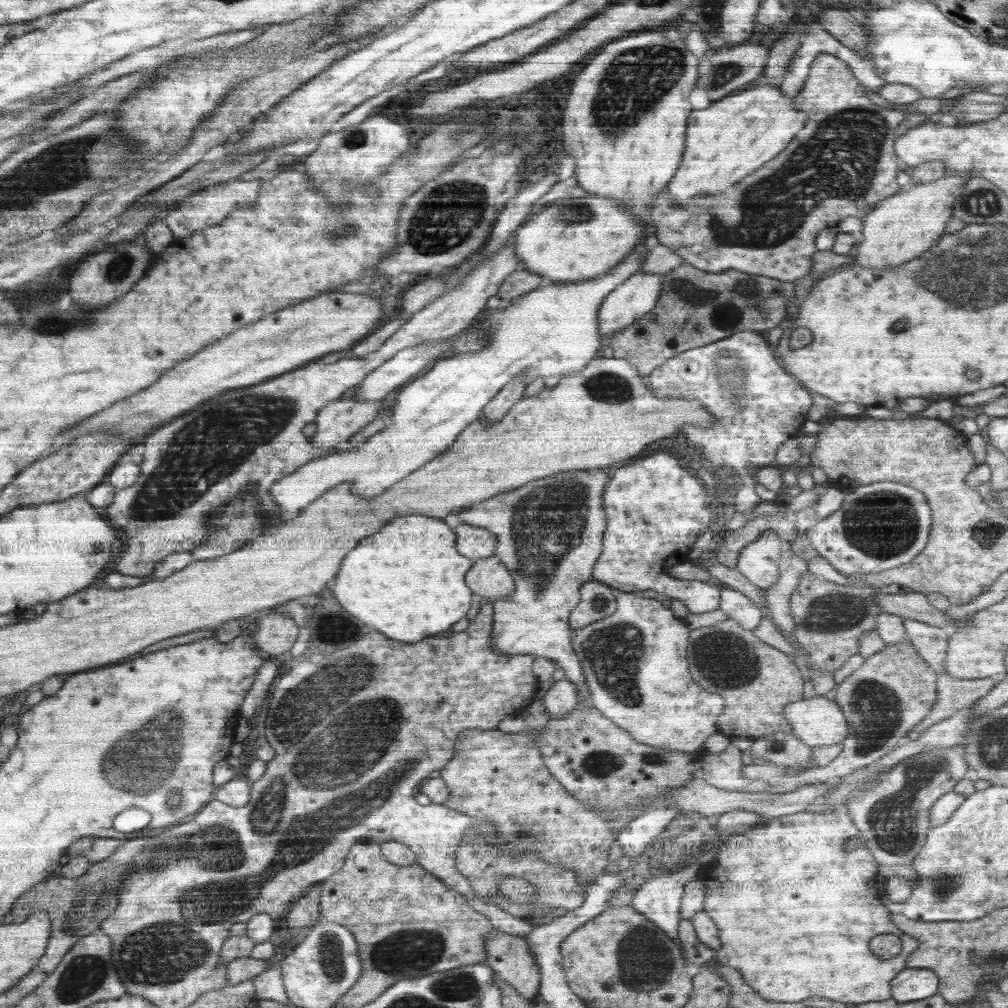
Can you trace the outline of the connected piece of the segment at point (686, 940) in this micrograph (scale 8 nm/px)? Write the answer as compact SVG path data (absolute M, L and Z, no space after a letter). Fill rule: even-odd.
M682 919L679 922L678 938L684 958L695 967L702 967L713 962L716 950L697 937L691 919Z

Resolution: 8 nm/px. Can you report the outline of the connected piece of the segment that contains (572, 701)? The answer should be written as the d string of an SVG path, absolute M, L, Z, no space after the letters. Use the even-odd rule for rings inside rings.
M568 679L553 683L549 690L541 698L546 712L550 718L562 718L581 703L580 692L577 686Z

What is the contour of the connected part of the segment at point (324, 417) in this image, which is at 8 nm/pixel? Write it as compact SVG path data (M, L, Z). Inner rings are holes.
M338 398L324 406L316 418L316 432L310 438L318 448L339 448L347 445L349 438L378 416L382 400L366 402L355 398Z

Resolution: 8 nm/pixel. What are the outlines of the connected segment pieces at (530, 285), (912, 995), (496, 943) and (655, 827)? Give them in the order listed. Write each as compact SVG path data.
M522 268L511 272L500 283L496 296L498 296L503 303L509 303L518 297L529 294L532 290L538 290L537 288L543 287L548 283L549 281L543 276Z
M906 968L894 976L890 986L891 999L908 1003L938 994L940 979L929 969Z
M495 928L487 938L488 957L484 964L492 966L504 983L512 986L526 1000L539 995L540 968L527 947L525 936L514 936Z
M675 806L657 808L638 815L630 821L617 835L617 842L622 847L624 858L636 859L667 825L680 813Z

